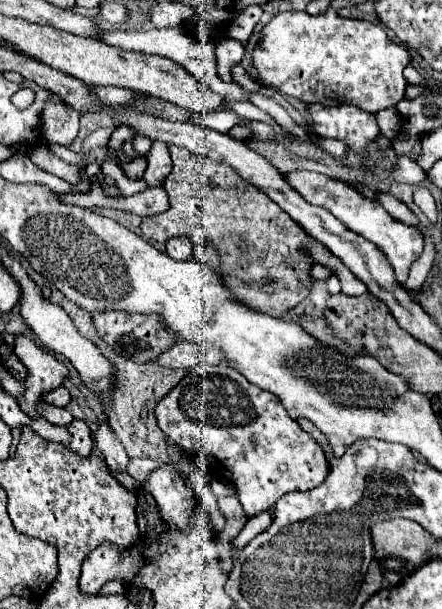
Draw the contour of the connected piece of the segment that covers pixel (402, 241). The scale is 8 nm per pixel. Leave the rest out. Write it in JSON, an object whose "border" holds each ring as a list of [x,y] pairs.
{"border":[[[294,170],[294,172],[288,172],[284,176],[284,180],[296,190],[302,194],[302,198],[310,204],[316,204],[316,206],[324,206],[326,210],[330,210],[348,230],[364,236],[366,240],[370,240],[372,244],[376,244],[384,254],[386,258],[390,260],[394,272],[396,272],[396,280],[400,284],[406,282],[408,278],[408,268],[410,264],[420,256],[422,248],[424,248],[424,238],[420,234],[420,230],[416,226],[408,226],[408,224],[402,224],[398,220],[394,220],[384,208],[382,204],[370,200],[370,198],[364,198],[356,188],[340,182],[340,180],[332,180],[324,174],[318,174],[318,172],[308,172],[308,170]]]}

